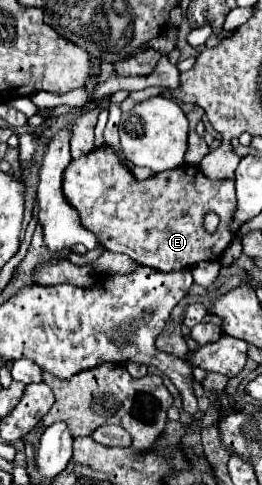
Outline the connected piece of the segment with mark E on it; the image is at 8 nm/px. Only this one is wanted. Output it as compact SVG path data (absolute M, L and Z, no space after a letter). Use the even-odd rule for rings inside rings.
M103 145L87 155L81 155L79 159L71 159L67 171L63 171L63 195L67 203L71 203L71 207L79 211L79 221L83 223L83 227L95 233L99 243L107 251L125 253L135 263L153 269L175 267L159 271L181 271L191 269L199 261L217 261L233 239L233 233L227 229L227 225L235 213L235 181L211 181L201 173L199 167L193 165L181 165L177 169L157 173L151 179L137 181L123 163L123 159L113 151L113 147ZM211 211L219 215L219 225L215 233L209 233L203 225L205 215Z

